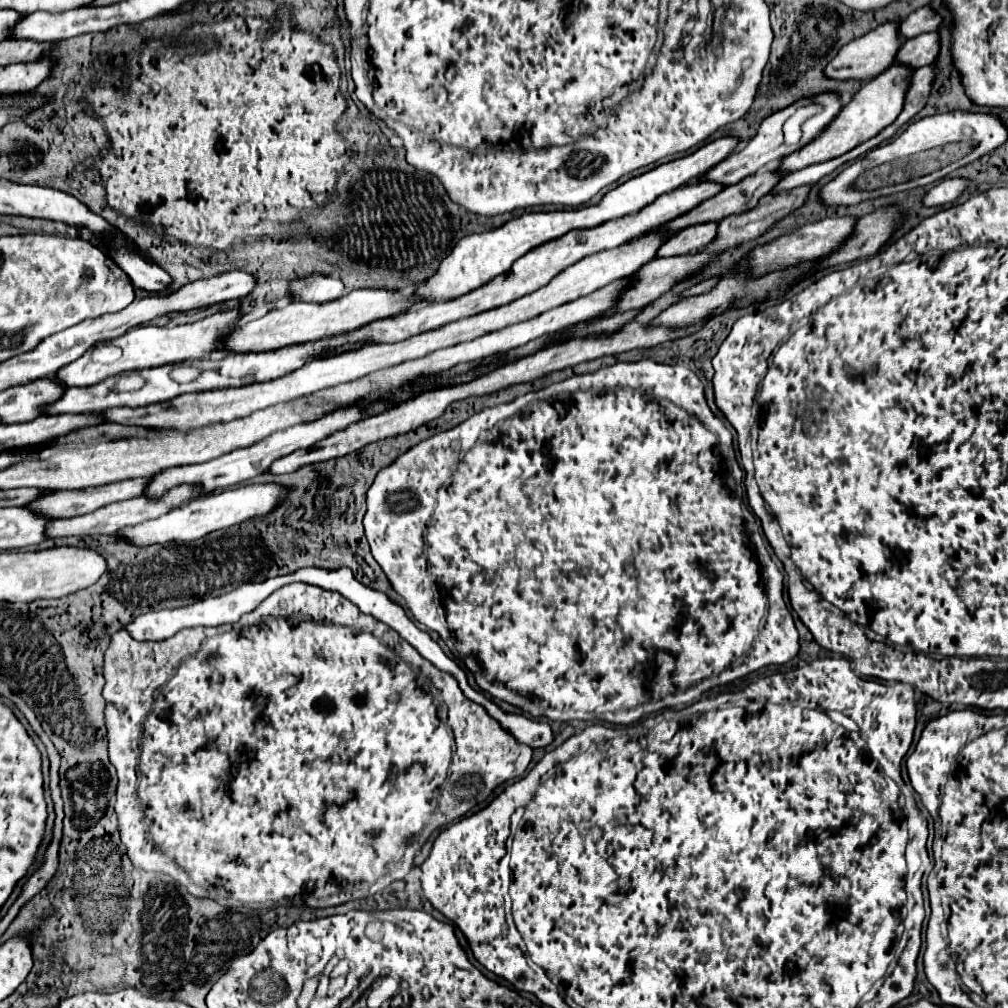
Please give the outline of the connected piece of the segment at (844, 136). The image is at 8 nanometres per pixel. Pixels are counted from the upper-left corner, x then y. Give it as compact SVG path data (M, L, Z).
M891 65L875 79L867 81L859 89L859 93L855 93L853 99L839 111L839 115L823 129L823 133L819 137L815 137L805 147L793 151L791 155L783 157L775 171L781 175L789 175L789 173L809 167L813 163L823 163L823 161L835 159L835 157L851 151L853 147L865 143L867 139L875 137L881 129L891 125L891 121L895 121L895 117L899 115L899 109L903 109L903 97L905 97L905 89L907 89L907 81L909 81L911 73L913 73L911 69L895 69L895 65Z

